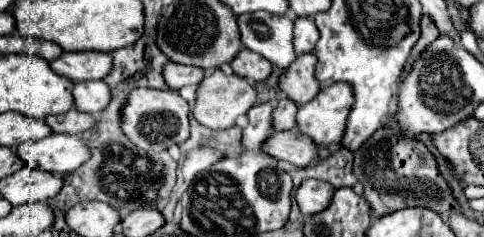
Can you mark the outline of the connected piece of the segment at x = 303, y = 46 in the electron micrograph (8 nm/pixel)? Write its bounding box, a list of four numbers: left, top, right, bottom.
[294,17,318,55]

